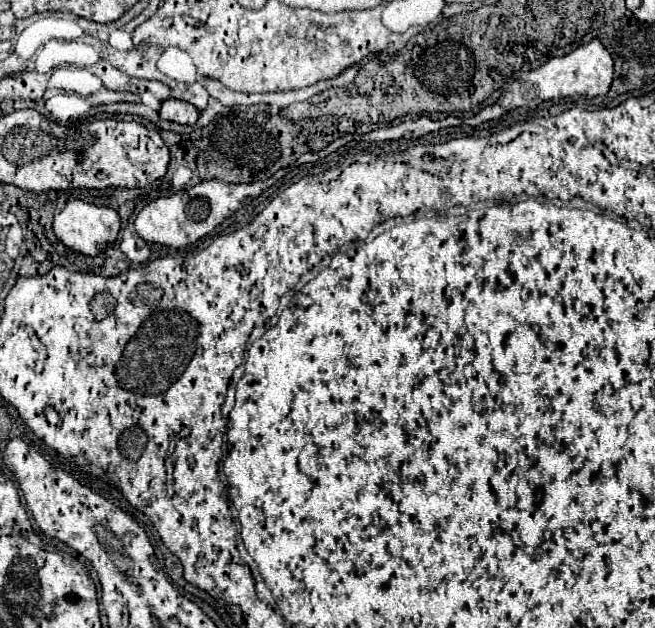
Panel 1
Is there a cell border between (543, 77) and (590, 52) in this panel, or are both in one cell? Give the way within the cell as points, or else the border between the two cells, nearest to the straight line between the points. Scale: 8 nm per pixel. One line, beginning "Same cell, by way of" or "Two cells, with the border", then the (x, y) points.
Same cell, by way of (566, 65)

